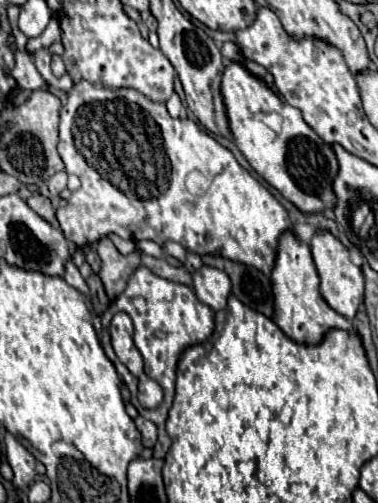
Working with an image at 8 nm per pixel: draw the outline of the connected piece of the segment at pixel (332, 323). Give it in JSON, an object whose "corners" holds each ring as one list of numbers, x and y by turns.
{"corners":[[294,231,284,233,278,245,278,259,272,271,272,289,274,289,274,307,276,307,276,323,296,343,302,345,320,345,324,335,332,329,350,331,352,323,336,313,318,291,318,273,310,255,310,247,300,243]]}

